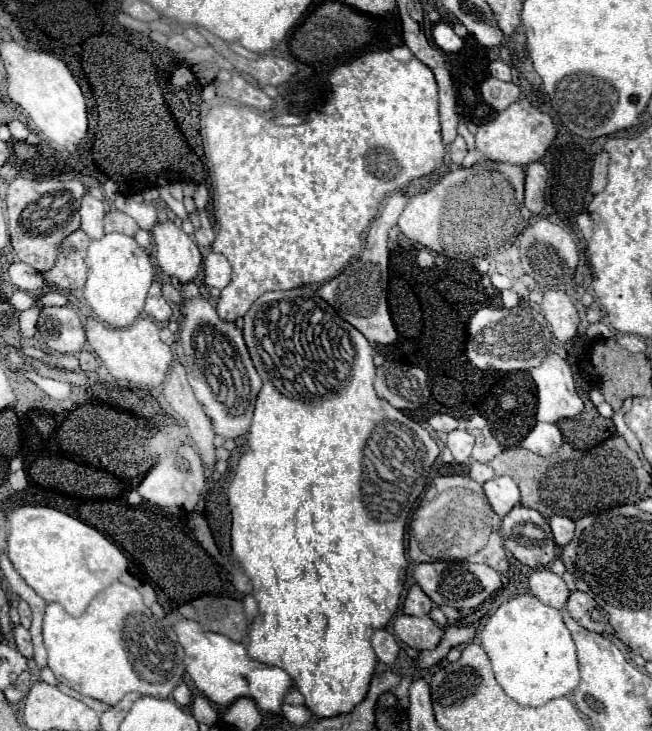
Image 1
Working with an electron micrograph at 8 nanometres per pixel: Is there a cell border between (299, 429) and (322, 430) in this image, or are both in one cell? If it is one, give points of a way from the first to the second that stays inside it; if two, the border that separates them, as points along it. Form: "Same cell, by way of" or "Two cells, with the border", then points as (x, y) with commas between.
Same cell, by way of (310, 430)

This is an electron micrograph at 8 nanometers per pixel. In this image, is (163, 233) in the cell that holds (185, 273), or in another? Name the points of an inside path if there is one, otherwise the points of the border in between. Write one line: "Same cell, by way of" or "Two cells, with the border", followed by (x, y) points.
Same cell, by way of (189, 264)

